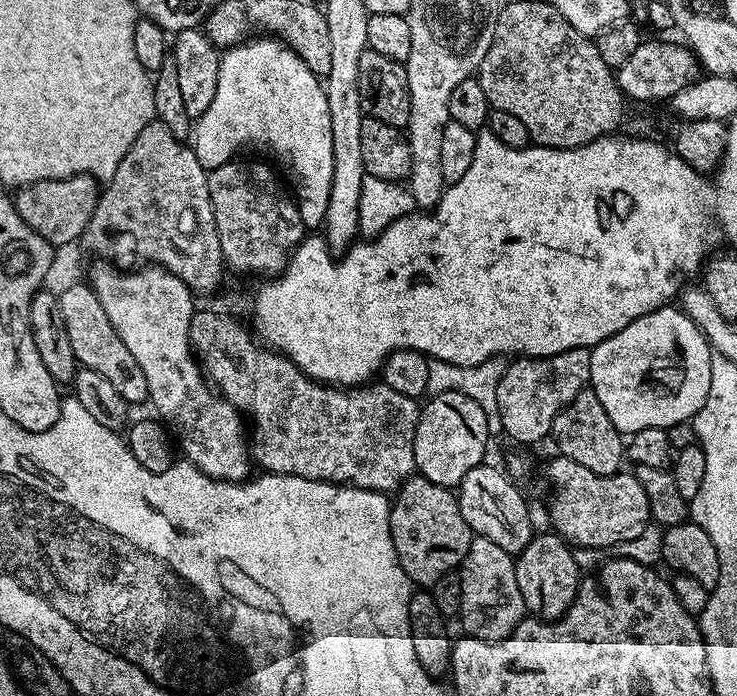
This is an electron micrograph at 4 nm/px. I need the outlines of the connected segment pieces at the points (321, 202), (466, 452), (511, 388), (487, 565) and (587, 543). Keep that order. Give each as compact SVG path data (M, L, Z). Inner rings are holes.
M249 38L245 40L244 43L236 45L235 48L227 49L227 51L221 55L220 65L218 66L218 90L214 90L214 102L210 102L210 107L208 107L206 110L206 114L195 117L194 127L190 137L190 147L194 150L194 154L198 158L198 162L202 162L202 166L209 170L217 168L218 166L222 166L223 164L227 164L233 158L239 157L241 154L248 154L244 152L261 152L262 155L269 156L269 158L264 157L269 161L277 160L277 162L280 163L282 167L289 168L289 170L293 172L292 184L290 183L290 192L295 199L296 205L298 206L298 214L302 218L305 229L316 230L319 229L321 225L323 225L324 219L326 218L326 206L330 202L330 186L332 185L332 171L334 170L334 138L330 134L330 106L326 106L326 94L324 93L324 86L321 77L314 75L314 73L312 73L310 70L310 66L306 66L306 62L302 62L302 58L298 58L298 54L292 51L292 49L289 48L283 40L278 40L275 38Z
M437 392L431 399L421 407L414 434L416 472L430 478L430 482L455 489L474 466L485 463L484 451L490 439L486 414L482 414L482 406L474 398L461 392Z
M575 348L553 356L513 359L498 382L498 414L502 418L503 435L516 444L547 441L556 415L589 387L591 357L589 349Z
M473 535L470 550L459 569L462 582L462 606L458 617L464 623L463 631L480 640L501 640L525 619L526 609L522 602L522 590L518 590L516 562L513 553L490 542L490 538Z
M553 456L548 464L548 480L552 483L551 527L556 535L563 536L577 549L612 548L615 544L638 539L647 530L652 520L650 506L631 471L621 470L615 476L603 476L586 470L586 466L578 466L578 462L570 458Z

